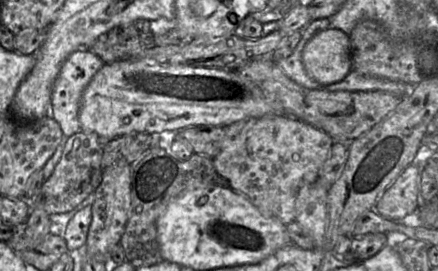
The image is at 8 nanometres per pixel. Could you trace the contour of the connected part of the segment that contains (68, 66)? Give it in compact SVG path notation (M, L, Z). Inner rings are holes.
M90 49L76 50L64 62L53 85L50 115L59 123L65 137L81 131L79 111L83 91L104 64Z

